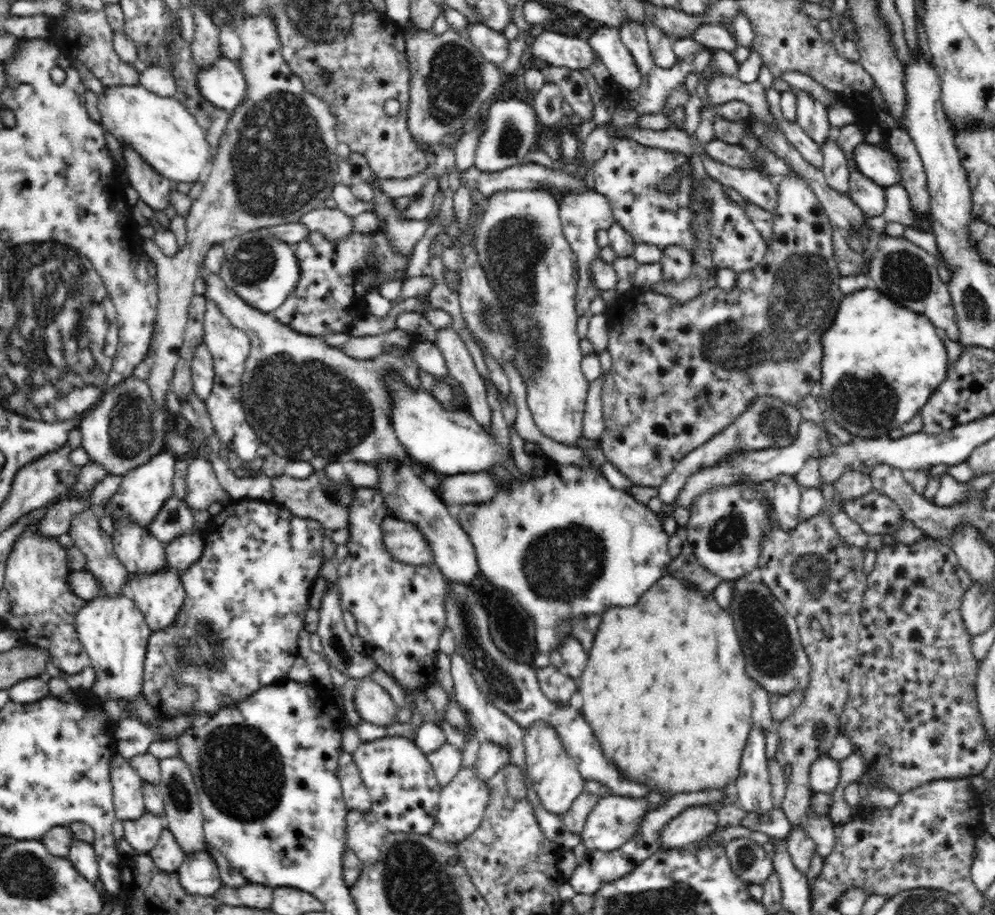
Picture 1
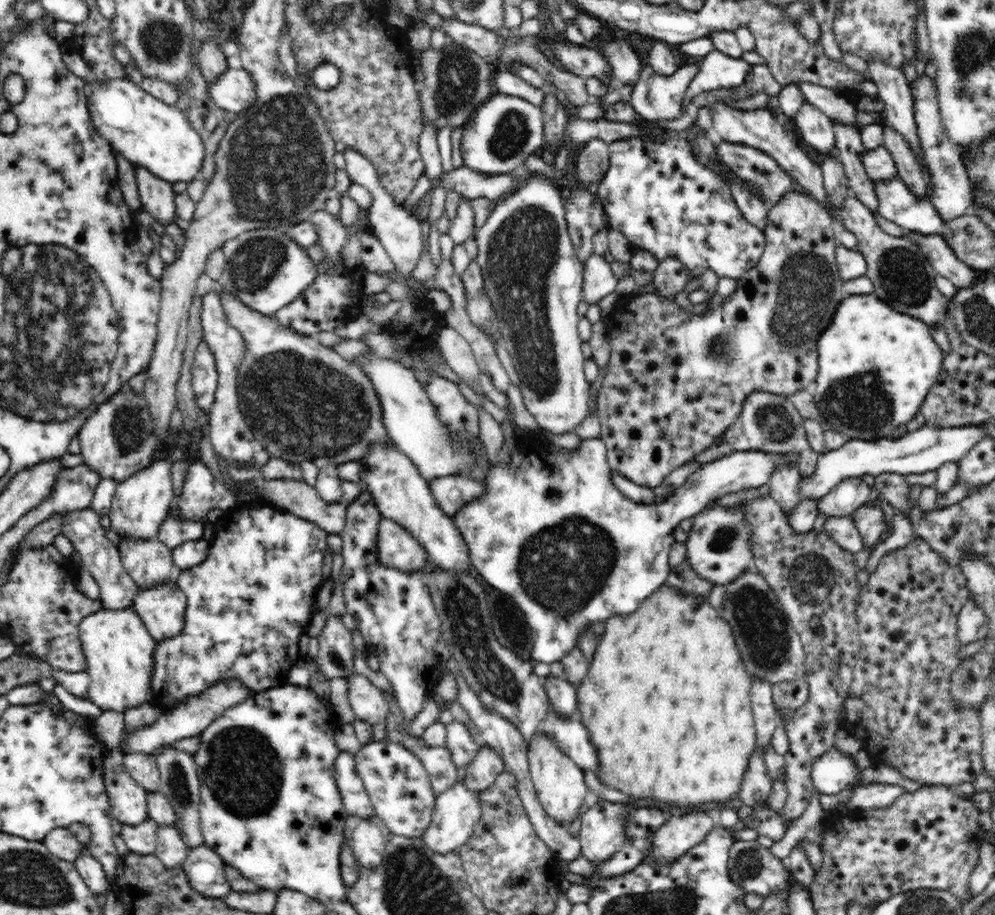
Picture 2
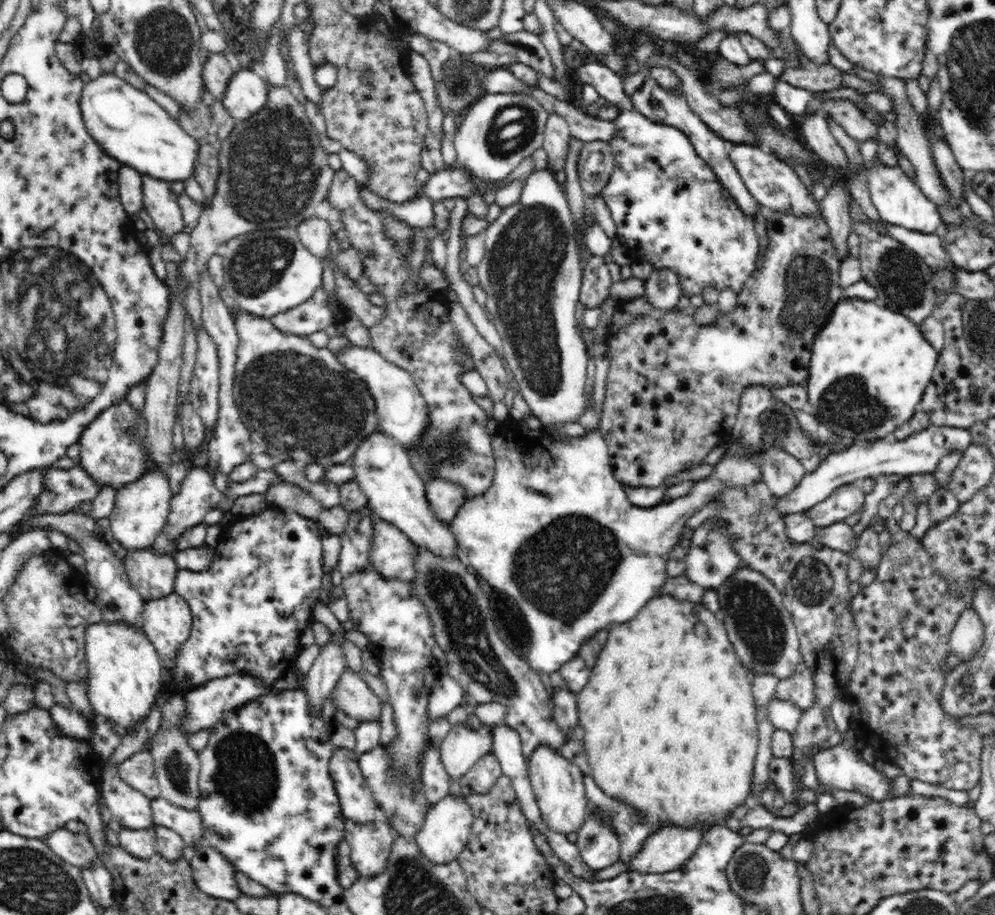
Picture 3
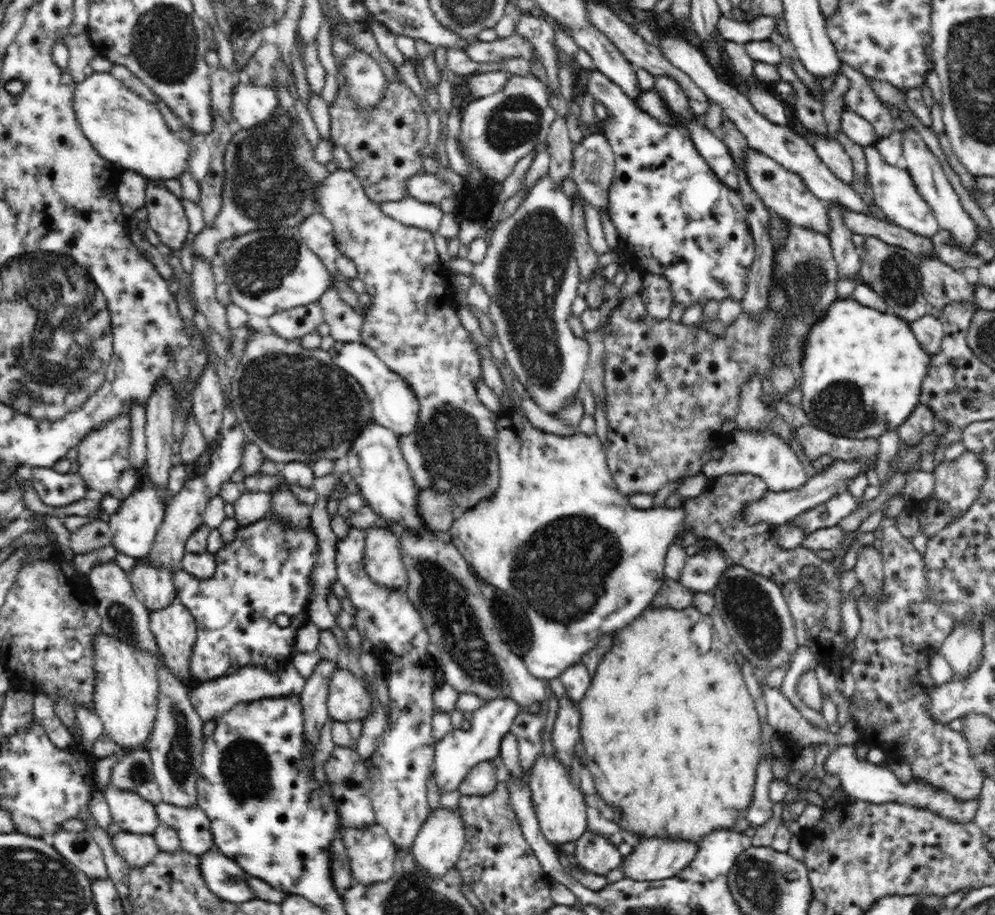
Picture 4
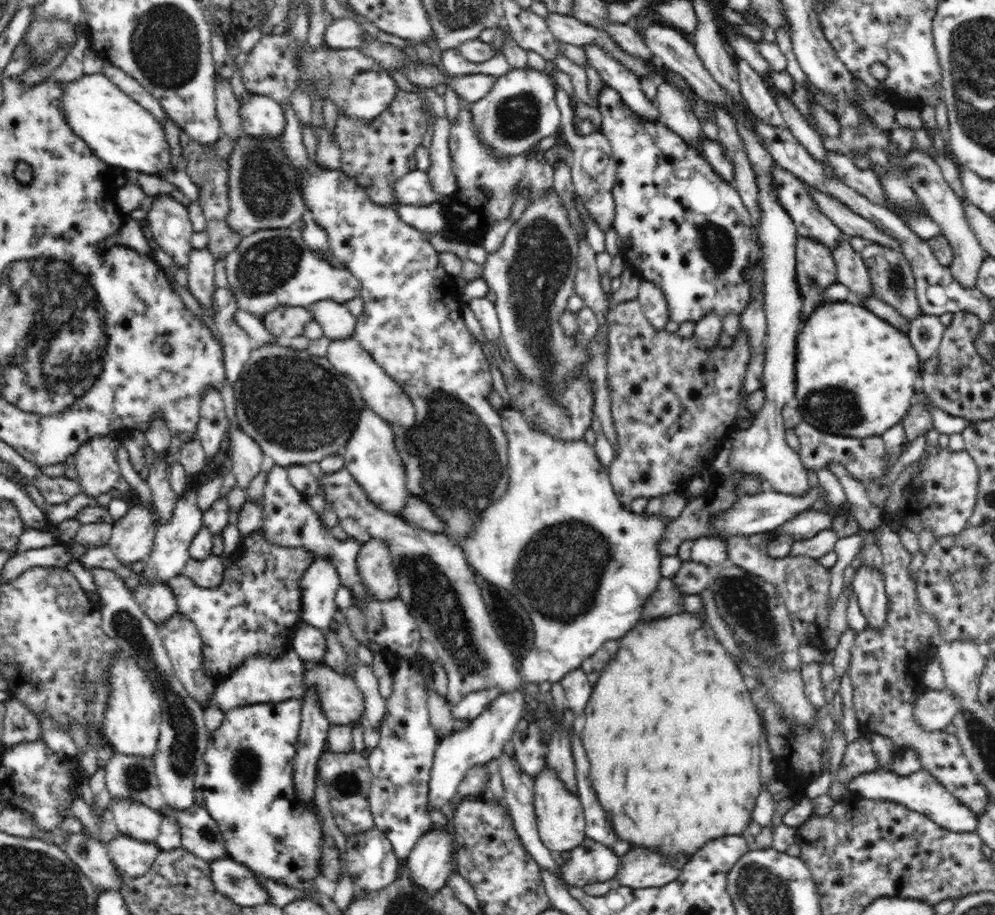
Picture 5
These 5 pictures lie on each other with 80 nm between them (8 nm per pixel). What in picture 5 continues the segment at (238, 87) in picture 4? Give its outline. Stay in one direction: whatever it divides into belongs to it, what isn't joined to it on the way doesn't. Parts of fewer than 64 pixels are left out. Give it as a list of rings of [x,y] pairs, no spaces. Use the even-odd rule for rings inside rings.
[[[245,93],[245,99],[239,103],[242,130],[251,136],[267,136],[267,138],[280,138],[286,126],[284,109],[263,94]]]

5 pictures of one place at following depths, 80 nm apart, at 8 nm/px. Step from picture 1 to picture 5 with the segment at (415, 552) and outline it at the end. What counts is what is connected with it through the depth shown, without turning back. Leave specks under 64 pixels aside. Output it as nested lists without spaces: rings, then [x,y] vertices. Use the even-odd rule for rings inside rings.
[[[368,540],[361,545],[356,566],[361,583],[374,600],[399,596],[399,578],[385,540]]]

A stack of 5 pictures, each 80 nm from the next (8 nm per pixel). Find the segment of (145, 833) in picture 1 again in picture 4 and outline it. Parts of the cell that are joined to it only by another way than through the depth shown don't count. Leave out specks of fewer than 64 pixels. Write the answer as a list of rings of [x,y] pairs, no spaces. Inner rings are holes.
[[[119,830],[112,839],[116,852],[136,869],[146,867],[160,851],[152,834],[132,834]]]

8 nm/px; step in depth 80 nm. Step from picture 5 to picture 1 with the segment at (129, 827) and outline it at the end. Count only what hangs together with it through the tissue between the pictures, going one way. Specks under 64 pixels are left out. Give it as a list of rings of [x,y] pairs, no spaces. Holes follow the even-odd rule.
[[[120,755],[110,762],[110,780],[113,789],[115,815],[118,820],[138,820],[144,813],[145,801],[140,777]]]

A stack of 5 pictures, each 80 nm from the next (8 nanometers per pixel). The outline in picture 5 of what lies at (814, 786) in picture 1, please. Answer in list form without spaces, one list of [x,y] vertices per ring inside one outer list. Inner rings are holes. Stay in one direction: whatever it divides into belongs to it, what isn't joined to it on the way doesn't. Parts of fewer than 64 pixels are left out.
[[[919,769],[911,772],[911,776],[899,776],[891,770],[876,771],[858,776],[848,782],[850,792],[856,793],[861,799],[888,800],[904,804],[908,809],[925,814],[938,826],[948,828],[952,832],[975,832],[978,824],[977,815],[964,807],[942,784],[930,775],[930,772]]]

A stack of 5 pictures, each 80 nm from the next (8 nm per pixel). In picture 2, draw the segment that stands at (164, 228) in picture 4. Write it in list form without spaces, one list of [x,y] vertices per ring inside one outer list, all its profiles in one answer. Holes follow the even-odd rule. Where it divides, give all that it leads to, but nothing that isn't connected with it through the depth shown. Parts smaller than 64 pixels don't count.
[[[134,166],[134,171],[143,209],[156,220],[157,228],[172,224],[177,217],[173,183],[154,176],[141,166]]]

